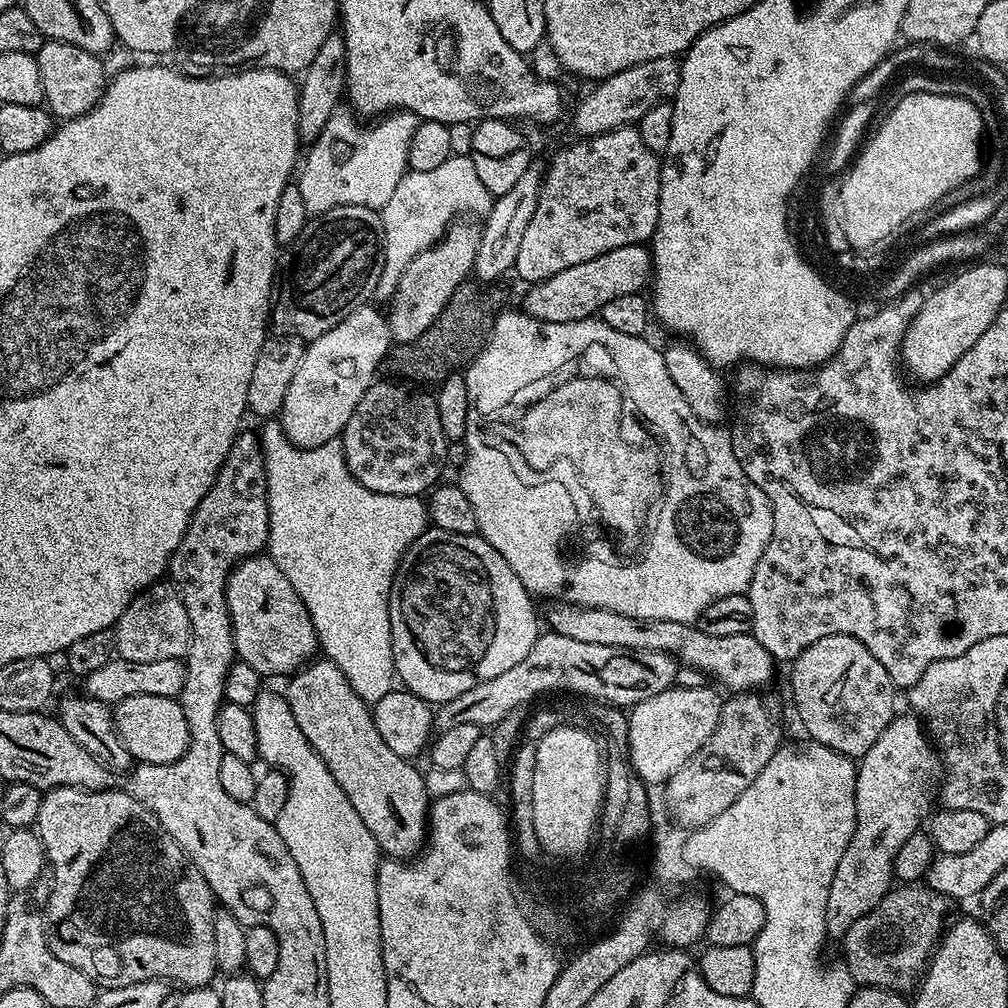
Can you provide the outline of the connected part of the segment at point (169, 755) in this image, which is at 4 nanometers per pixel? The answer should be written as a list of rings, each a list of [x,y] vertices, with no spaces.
[[[138,694],[115,705],[116,729],[128,747],[133,761],[142,764],[169,764],[186,754],[190,742],[190,730],[186,726],[186,714],[182,714],[179,699],[154,694]]]

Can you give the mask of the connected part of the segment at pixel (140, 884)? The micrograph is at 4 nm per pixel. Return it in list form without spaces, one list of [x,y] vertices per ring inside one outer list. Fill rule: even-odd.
[[[49,788],[44,792],[42,810],[38,810],[38,818],[34,831],[40,835],[40,841],[46,853],[46,864],[52,877],[52,889],[48,903],[42,911],[46,917],[48,945],[50,950],[62,962],[82,970],[91,980],[96,981],[101,989],[121,988],[147,980],[167,980],[185,989],[203,988],[211,985],[212,975],[217,975],[218,965],[214,958],[214,918],[218,911],[218,901],[212,895],[206,878],[202,878],[199,870],[188,860],[188,855],[162,830],[162,822],[135,800],[129,792],[109,790],[106,792],[87,792],[84,788]]]

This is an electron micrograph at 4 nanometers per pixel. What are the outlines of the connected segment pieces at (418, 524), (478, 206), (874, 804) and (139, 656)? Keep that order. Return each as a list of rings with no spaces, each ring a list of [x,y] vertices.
[[[279,422],[265,424],[268,425],[259,429],[258,435],[264,449],[270,514],[267,555],[271,556],[278,570],[290,578],[290,586],[298,590],[304,604],[324,604],[324,624],[322,620],[318,632],[319,647],[327,659],[340,665],[342,674],[346,674],[356,693],[368,705],[374,705],[393,691],[397,679],[392,657],[388,595],[401,558],[429,527],[425,501],[418,496],[395,496],[366,490],[366,486],[350,474],[344,461],[344,445],[339,439],[317,448],[299,448],[288,441]]]
[[[452,155],[435,170],[405,172],[402,182],[398,182],[390,197],[390,202],[379,209],[380,221],[384,227],[384,261],[380,288],[394,290],[402,274],[406,274],[406,266],[410,266],[410,262],[414,262],[414,258],[418,258],[422,250],[433,248],[453,223],[461,218],[487,216],[493,199],[486,186],[482,186],[482,178],[478,178],[471,156]]]
[[[897,714],[893,716],[890,726],[886,726],[886,730],[882,730],[882,738],[878,738],[878,742],[874,742],[874,746],[870,746],[870,750],[866,750],[866,754],[859,757],[856,769],[856,829],[850,838],[850,846],[846,846],[846,851],[843,852],[842,858],[838,861],[838,870],[834,870],[834,882],[830,882],[830,894],[826,894],[826,926],[829,933],[836,934],[837,932],[837,934],[843,934],[847,932],[850,926],[854,926],[854,922],[858,922],[858,918],[862,918],[862,914],[874,910],[874,906],[878,906],[878,902],[882,902],[885,894],[892,891],[894,887],[893,858],[898,854],[898,850],[902,850],[902,842],[906,842],[906,838],[910,838],[910,834],[921,831],[922,825],[929,819],[930,813],[937,803],[944,775],[942,757],[932,741],[929,740],[928,733],[925,732],[924,725],[920,723],[919,719],[915,715],[907,715]]]
[[[171,582],[151,584],[137,594],[130,606],[126,606],[122,618],[116,620],[114,631],[116,656],[130,662],[162,662],[162,658],[184,660],[192,637],[186,602],[182,602],[180,591]]]

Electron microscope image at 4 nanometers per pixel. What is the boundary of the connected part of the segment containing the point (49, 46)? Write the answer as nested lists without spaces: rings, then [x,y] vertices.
[[[45,39],[44,45],[35,52],[36,61],[42,70],[44,104],[53,117],[61,121],[73,120],[86,114],[104,97],[109,76],[104,72],[104,61],[97,53],[87,52],[70,42]]]

